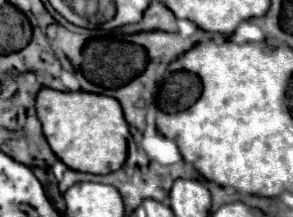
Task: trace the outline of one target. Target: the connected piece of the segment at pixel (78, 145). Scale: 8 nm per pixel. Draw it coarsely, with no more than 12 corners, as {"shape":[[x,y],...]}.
{"shape":[[42,89],[36,111],[70,169],[124,165],[131,133],[114,97]]}

